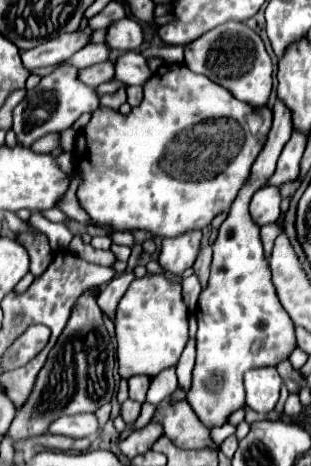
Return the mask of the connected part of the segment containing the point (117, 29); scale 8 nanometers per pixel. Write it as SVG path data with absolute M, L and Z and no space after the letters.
M121 18L107 26L105 44L113 50L137 50L143 44L143 28L133 18Z

